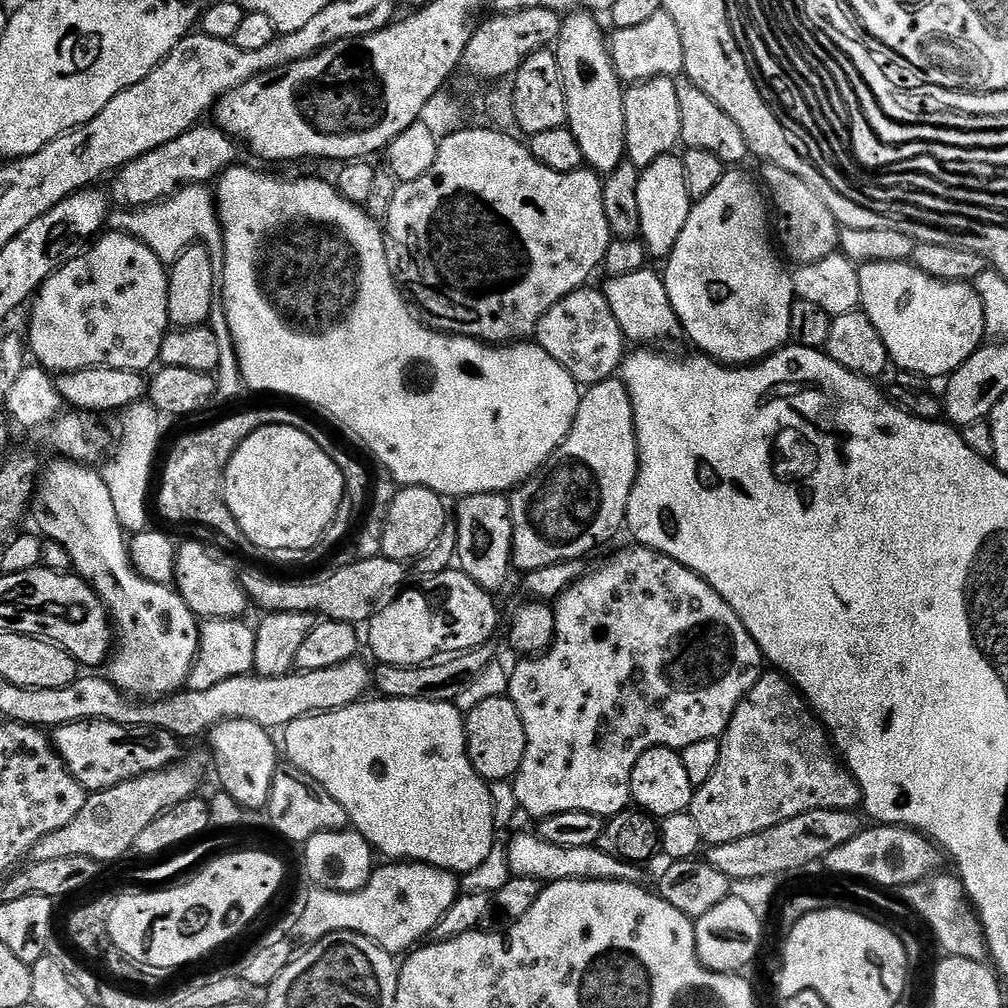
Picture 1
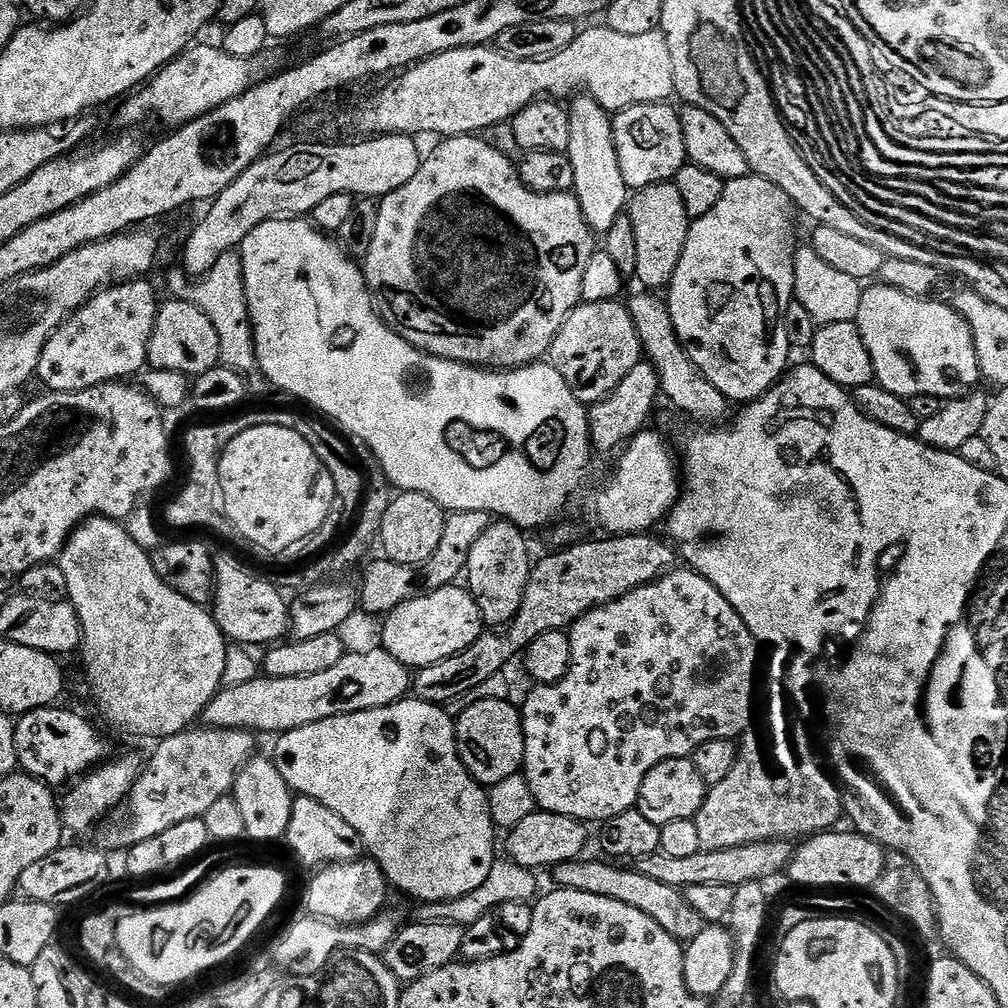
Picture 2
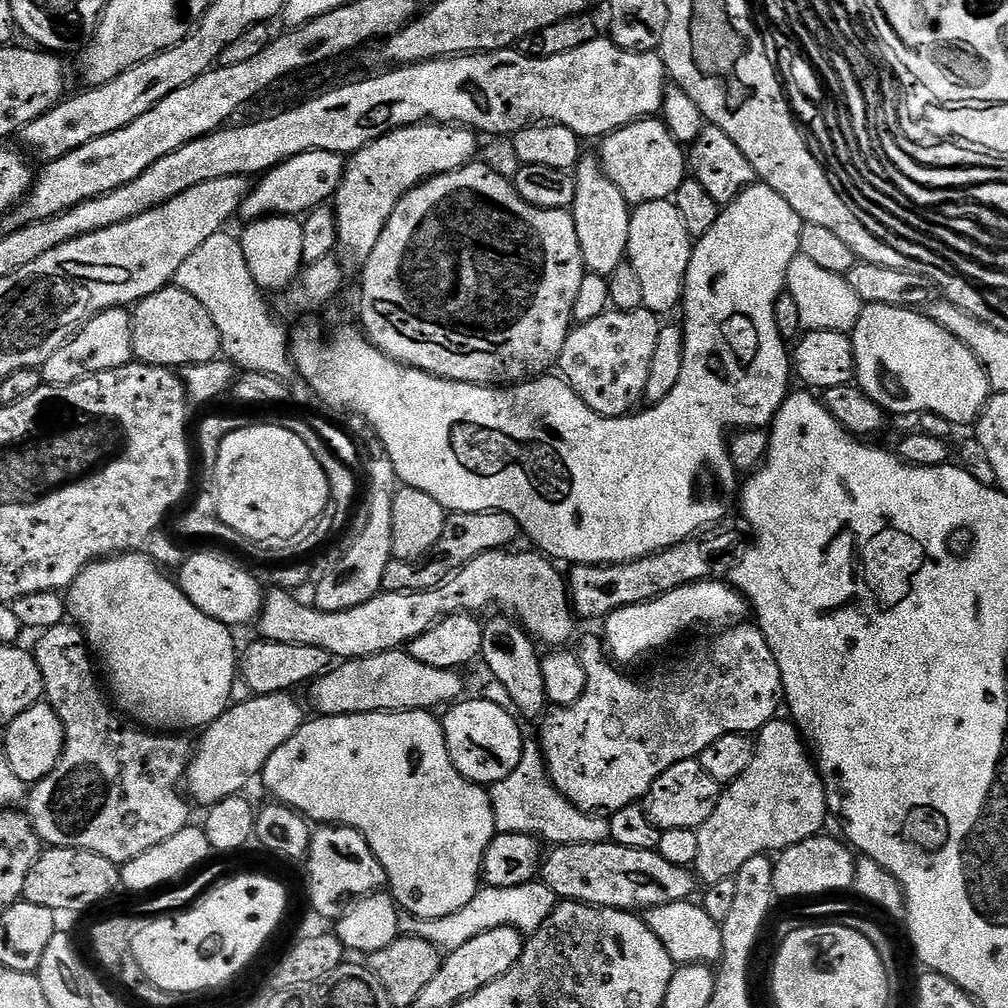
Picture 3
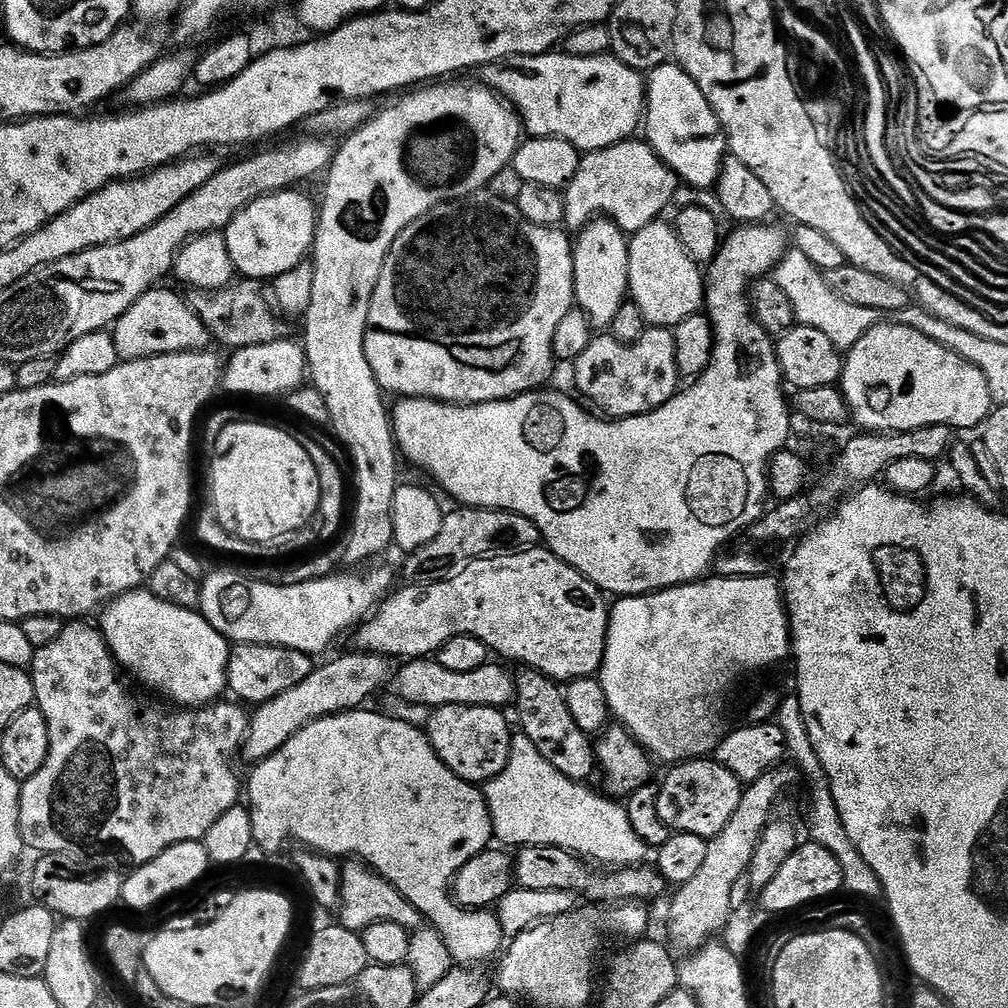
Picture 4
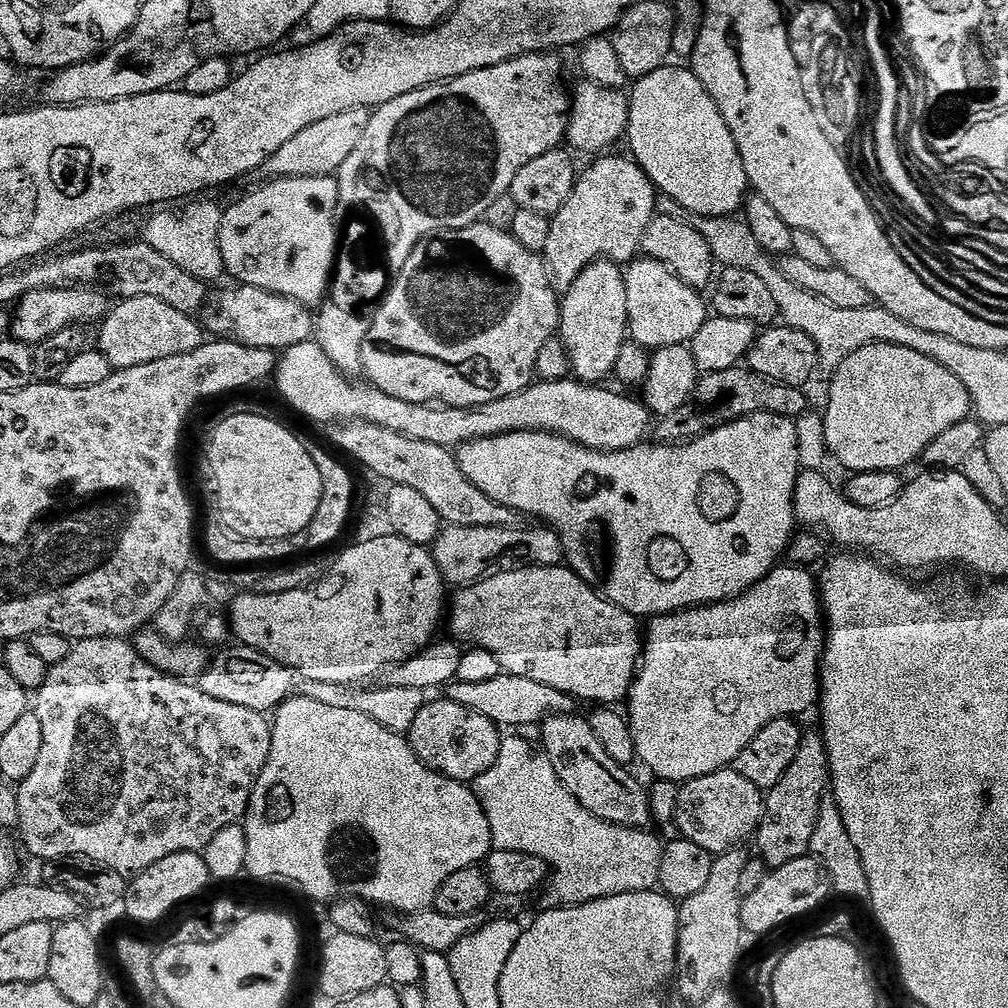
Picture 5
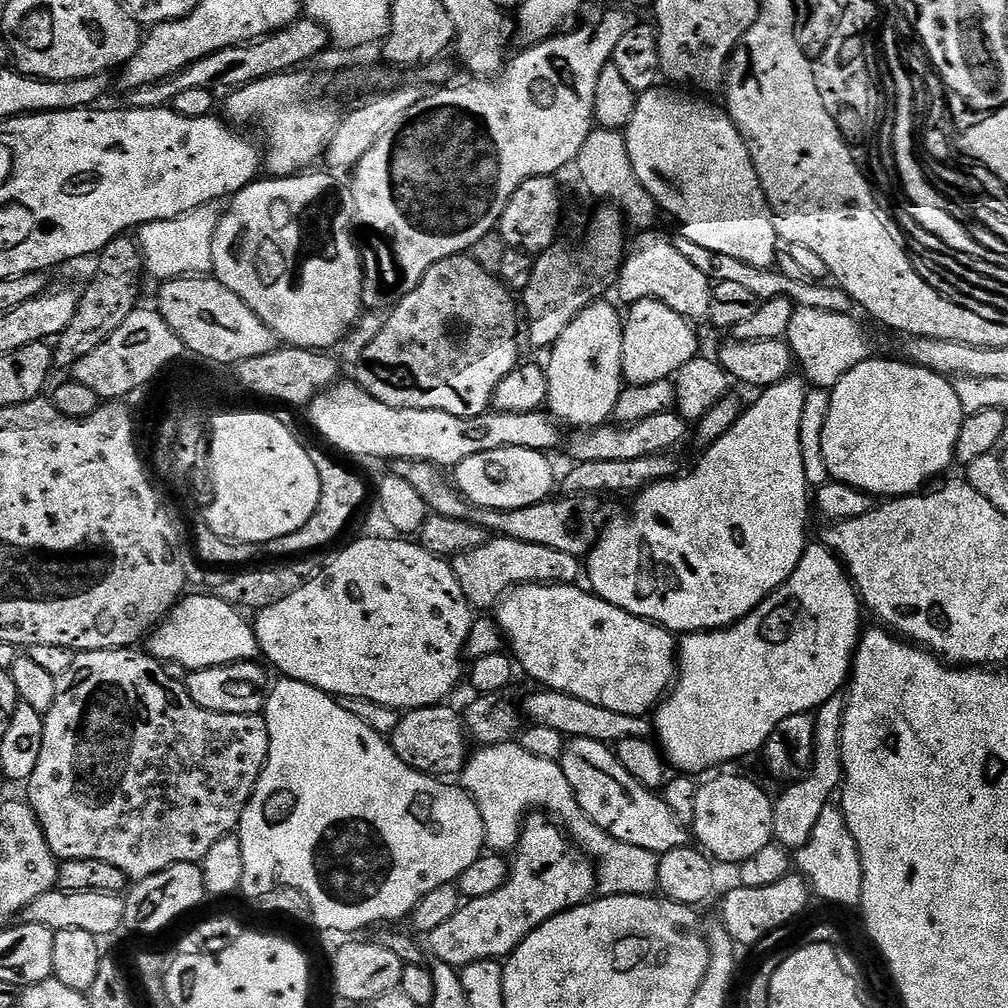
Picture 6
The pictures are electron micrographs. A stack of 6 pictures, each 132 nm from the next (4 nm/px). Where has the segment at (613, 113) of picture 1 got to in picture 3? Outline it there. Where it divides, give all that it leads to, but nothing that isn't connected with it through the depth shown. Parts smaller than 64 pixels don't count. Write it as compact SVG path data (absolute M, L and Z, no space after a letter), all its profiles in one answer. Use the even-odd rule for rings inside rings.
M581 155L579 164L574 169L576 193L570 207L578 230L578 246L582 246L584 267L588 272L597 272L609 277L620 264L625 263L628 255L630 238L630 218L632 213L628 199L610 182L604 173L599 159L595 155Z

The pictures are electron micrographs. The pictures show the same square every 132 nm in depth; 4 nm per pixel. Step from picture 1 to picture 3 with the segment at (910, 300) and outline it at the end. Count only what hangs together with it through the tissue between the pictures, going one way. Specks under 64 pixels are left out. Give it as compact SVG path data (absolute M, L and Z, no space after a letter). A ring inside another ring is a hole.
M866 304L860 312L860 317L855 328L851 333L852 345L854 346L854 354L856 355L856 378L855 383L863 390L870 398L874 398L874 402L878 402L878 406L882 406L884 411L896 416L911 416L924 412L933 412L936 415L941 415L942 418L948 420L955 426L961 424L971 425L973 421L979 417L984 411L985 404L990 399L990 385L988 376L984 373L984 367L978 362L978 358L970 351L964 343L958 338L954 338L954 334L950 334L950 330L946 330L942 326L938 326L938 322L934 322L923 311L915 308L899 308L898 306L882 306L881 304Z

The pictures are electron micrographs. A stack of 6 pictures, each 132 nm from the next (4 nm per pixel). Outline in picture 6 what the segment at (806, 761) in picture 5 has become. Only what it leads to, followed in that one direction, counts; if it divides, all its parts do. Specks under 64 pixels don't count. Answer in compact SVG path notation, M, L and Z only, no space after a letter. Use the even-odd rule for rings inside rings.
M841 694L827 700L822 707L817 708L816 734L814 736L814 754L812 755L812 771L804 777L787 785L788 788L774 800L774 830L775 843L783 848L798 850L810 842L810 834L814 834L814 825L822 810L833 803L844 778L844 763L842 762L842 722L848 705L847 695Z

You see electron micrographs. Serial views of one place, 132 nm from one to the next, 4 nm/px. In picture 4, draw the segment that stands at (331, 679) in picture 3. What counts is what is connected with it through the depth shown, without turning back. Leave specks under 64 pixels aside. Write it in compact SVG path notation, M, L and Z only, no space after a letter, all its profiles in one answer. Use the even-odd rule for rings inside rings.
M435 658L409 660L395 669L390 681L393 688L408 704L421 704L425 710L442 706L486 706L507 709L515 701L516 684L513 673L503 668L503 663L489 662L478 670L446 670ZM501 664L501 665L500 665Z

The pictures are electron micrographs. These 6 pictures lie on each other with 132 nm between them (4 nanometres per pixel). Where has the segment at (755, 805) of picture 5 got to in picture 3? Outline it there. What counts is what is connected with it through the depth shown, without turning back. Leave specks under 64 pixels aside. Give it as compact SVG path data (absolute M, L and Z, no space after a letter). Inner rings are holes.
M699 759L687 760L670 766L666 774L656 779L654 786L650 786L644 796L642 807L646 818L650 818L650 822L654 822L654 826L658 826L661 832L697 829L702 827L706 818L710 818L710 814L714 814L714 806L718 806L721 791L722 785L710 778L706 770L702 770Z

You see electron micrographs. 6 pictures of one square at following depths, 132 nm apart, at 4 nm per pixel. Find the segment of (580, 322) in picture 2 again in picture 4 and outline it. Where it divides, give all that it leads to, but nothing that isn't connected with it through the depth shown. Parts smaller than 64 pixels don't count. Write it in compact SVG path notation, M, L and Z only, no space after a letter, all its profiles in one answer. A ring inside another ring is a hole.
M649 327L632 344L623 344L610 334L593 335L590 346L578 354L571 368L579 395L593 409L601 408L596 410L608 418L653 412L670 402L682 384L676 362L676 338L667 328Z

